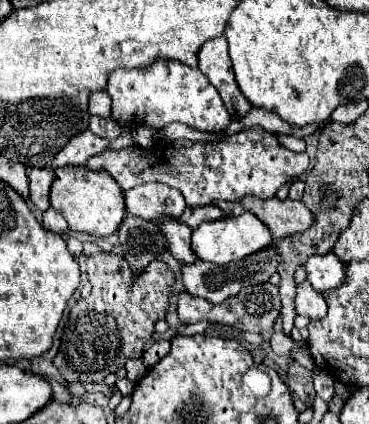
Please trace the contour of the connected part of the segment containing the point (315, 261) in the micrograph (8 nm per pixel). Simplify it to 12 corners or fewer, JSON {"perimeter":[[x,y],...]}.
{"perimeter":[[332,252],[310,256],[306,272],[318,292],[340,288],[344,262]]}

